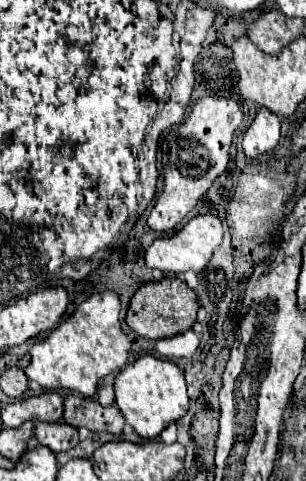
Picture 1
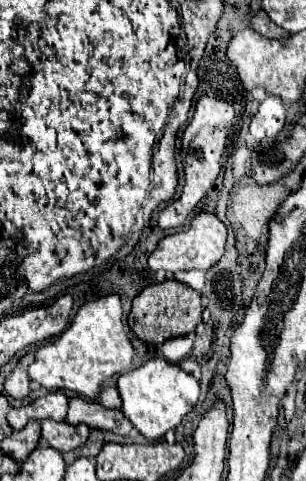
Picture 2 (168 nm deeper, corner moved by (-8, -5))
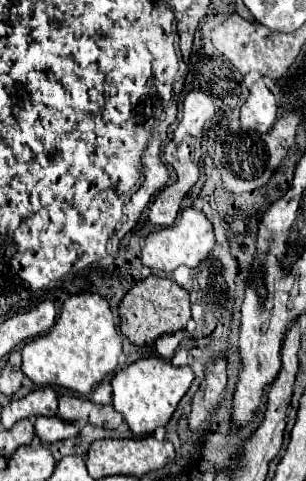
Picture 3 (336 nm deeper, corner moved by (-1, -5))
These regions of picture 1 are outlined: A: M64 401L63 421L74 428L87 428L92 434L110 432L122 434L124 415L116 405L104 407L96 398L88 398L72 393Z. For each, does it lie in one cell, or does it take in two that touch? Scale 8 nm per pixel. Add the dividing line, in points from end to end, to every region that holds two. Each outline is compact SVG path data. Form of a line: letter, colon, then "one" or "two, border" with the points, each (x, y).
A: one

